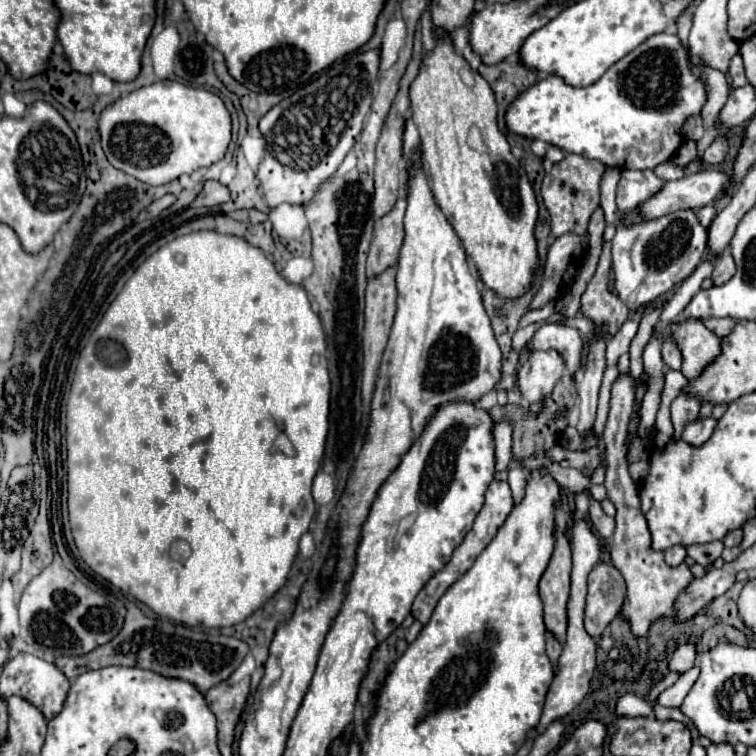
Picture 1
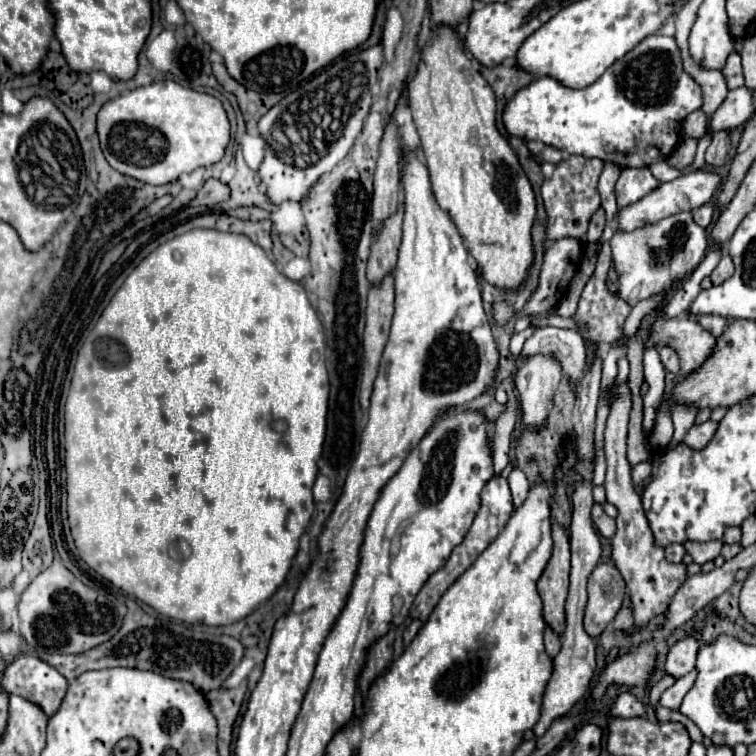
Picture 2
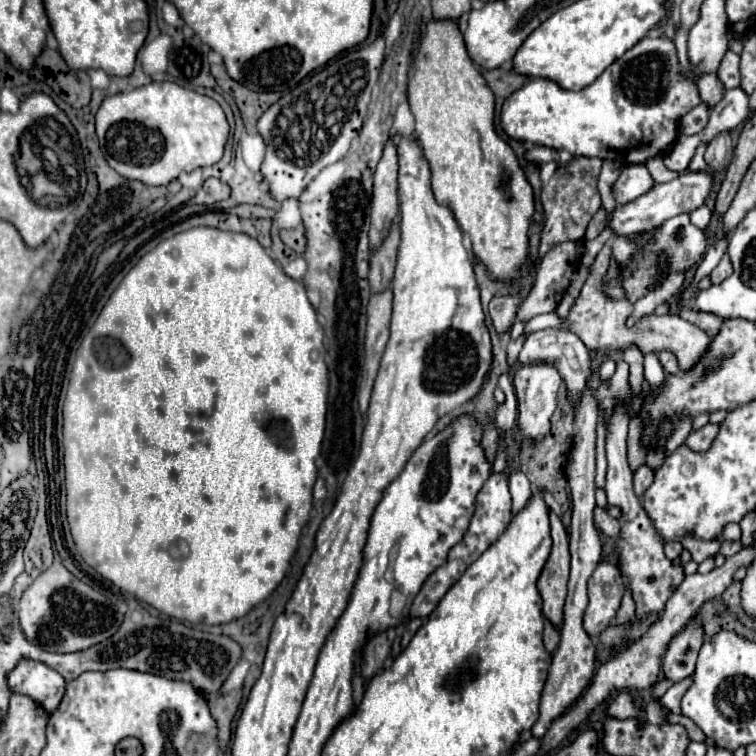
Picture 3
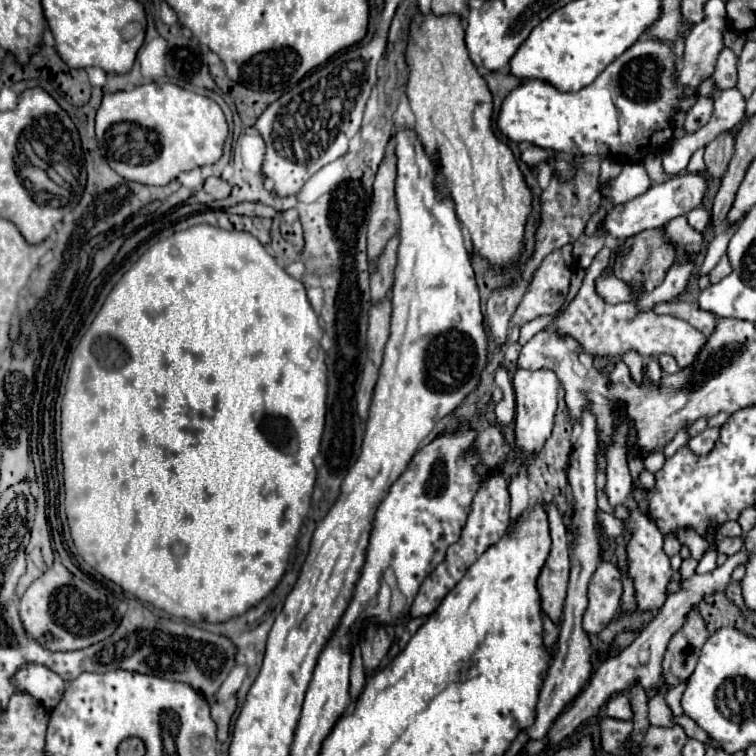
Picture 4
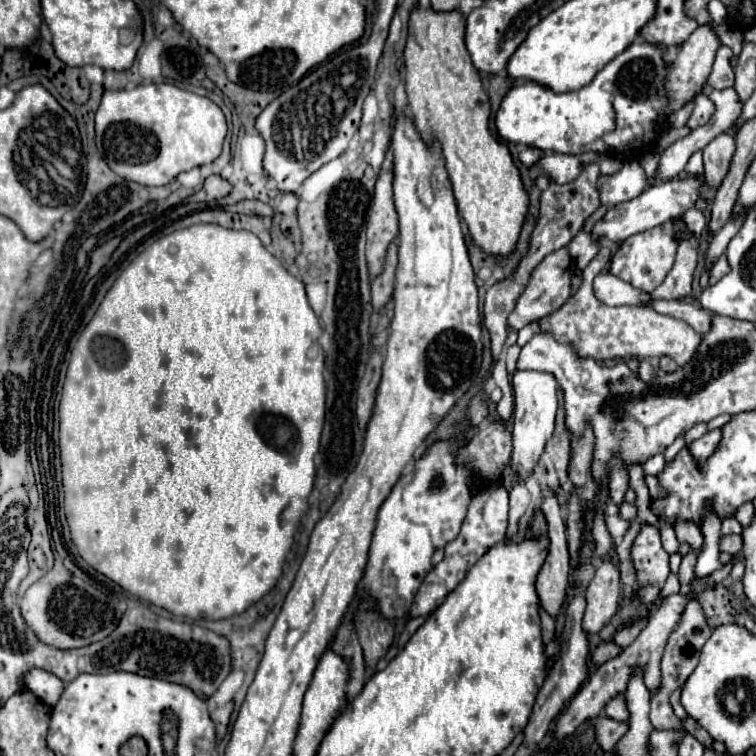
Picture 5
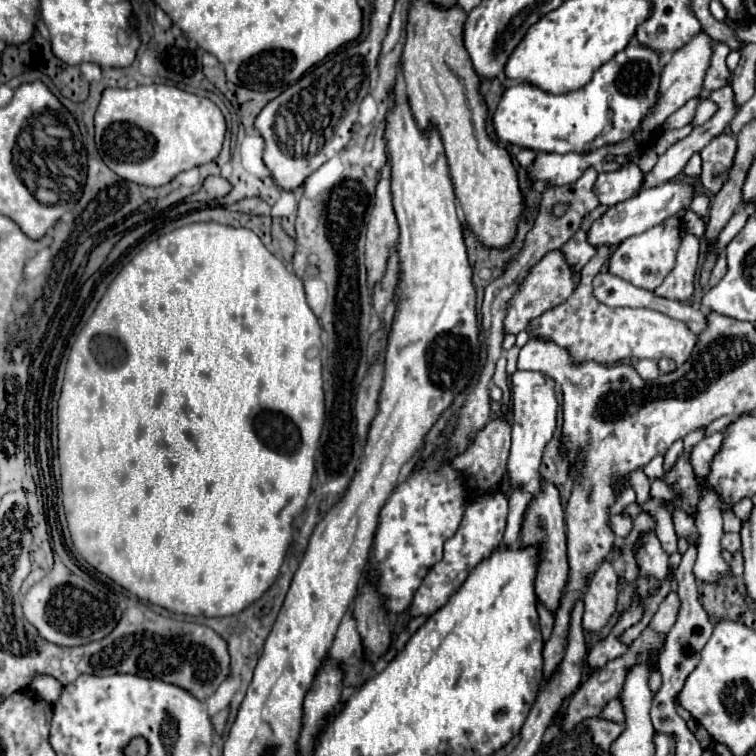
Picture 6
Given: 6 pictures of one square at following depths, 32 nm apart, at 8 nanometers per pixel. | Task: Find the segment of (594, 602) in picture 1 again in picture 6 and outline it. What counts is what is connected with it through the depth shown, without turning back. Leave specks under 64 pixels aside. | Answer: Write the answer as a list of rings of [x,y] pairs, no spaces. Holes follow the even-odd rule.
[[[602,562],[594,572],[594,576],[590,578],[588,590],[584,594],[582,628],[590,632],[602,630],[616,610],[616,598],[618,598],[618,574],[614,572],[610,562]]]

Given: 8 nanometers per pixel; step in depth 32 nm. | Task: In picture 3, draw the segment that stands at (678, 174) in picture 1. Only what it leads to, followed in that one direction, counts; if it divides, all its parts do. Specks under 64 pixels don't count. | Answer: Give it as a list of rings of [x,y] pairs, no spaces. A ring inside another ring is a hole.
[[[654,156],[654,160],[646,160],[644,166],[648,168],[648,172],[650,172],[650,176],[652,176],[654,182],[668,182],[668,180],[672,180],[672,178],[678,176],[676,172],[670,172],[670,170],[664,166],[662,156]]]

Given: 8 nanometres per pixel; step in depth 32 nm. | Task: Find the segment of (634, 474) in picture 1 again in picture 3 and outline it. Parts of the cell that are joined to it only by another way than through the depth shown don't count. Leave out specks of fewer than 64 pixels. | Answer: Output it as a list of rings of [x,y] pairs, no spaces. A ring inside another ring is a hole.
[[[646,464],[642,465],[633,475],[634,492],[638,499],[643,501],[644,492],[650,487],[654,480],[654,472]]]

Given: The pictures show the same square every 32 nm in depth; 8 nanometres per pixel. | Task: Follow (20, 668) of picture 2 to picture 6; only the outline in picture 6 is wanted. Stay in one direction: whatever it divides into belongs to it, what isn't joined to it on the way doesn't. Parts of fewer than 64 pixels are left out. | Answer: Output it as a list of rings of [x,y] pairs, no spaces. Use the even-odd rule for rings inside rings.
[[[44,674],[36,676],[36,678],[30,682],[30,688],[32,688],[36,694],[40,694],[44,700],[48,700],[50,704],[54,704],[54,702],[58,700],[60,692],[62,692],[62,684],[60,684],[56,678],[44,676]]]

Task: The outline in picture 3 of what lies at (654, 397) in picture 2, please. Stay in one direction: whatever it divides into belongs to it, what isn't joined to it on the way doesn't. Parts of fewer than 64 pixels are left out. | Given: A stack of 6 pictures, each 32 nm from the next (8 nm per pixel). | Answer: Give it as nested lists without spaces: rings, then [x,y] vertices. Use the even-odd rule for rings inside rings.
[[[650,352],[650,354],[644,356],[644,378],[654,388],[660,388],[662,386],[664,370],[662,370],[662,364],[660,364],[660,360],[658,360],[658,356],[654,352]]]

